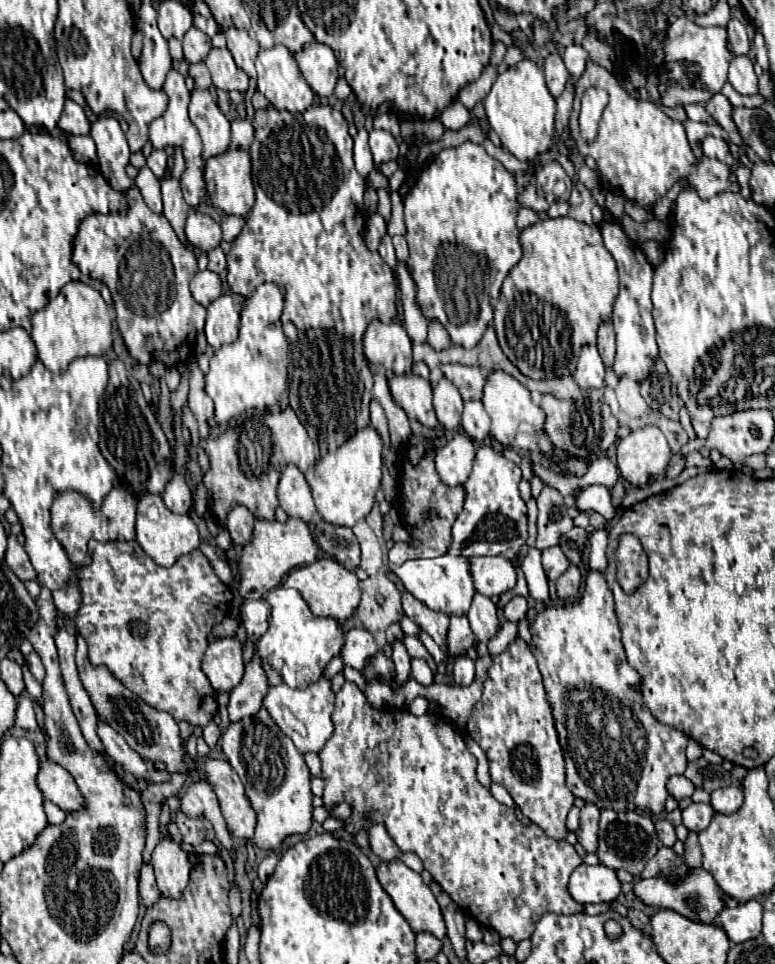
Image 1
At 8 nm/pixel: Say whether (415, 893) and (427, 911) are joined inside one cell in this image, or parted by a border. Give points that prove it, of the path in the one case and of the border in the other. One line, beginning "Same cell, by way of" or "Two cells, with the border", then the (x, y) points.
Same cell, by way of (420, 903)

